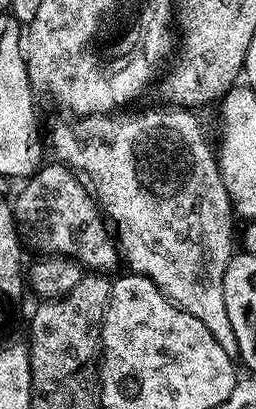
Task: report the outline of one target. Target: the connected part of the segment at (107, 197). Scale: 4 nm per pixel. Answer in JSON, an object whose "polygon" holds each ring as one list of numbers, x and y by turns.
{"polygon":[[179,106,163,107,153,112,113,110,95,112,92,116,64,118,68,120,52,128,55,159,79,170,90,181,98,207,114,229,114,239,123,263,128,263,135,275,149,276,173,304,194,314,194,318,214,334,214,340,228,356,235,357,236,339,226,314,224,297,226,266,234,255,232,200,220,173,217,153,213,145,212,148,208,145,199,118]]}

